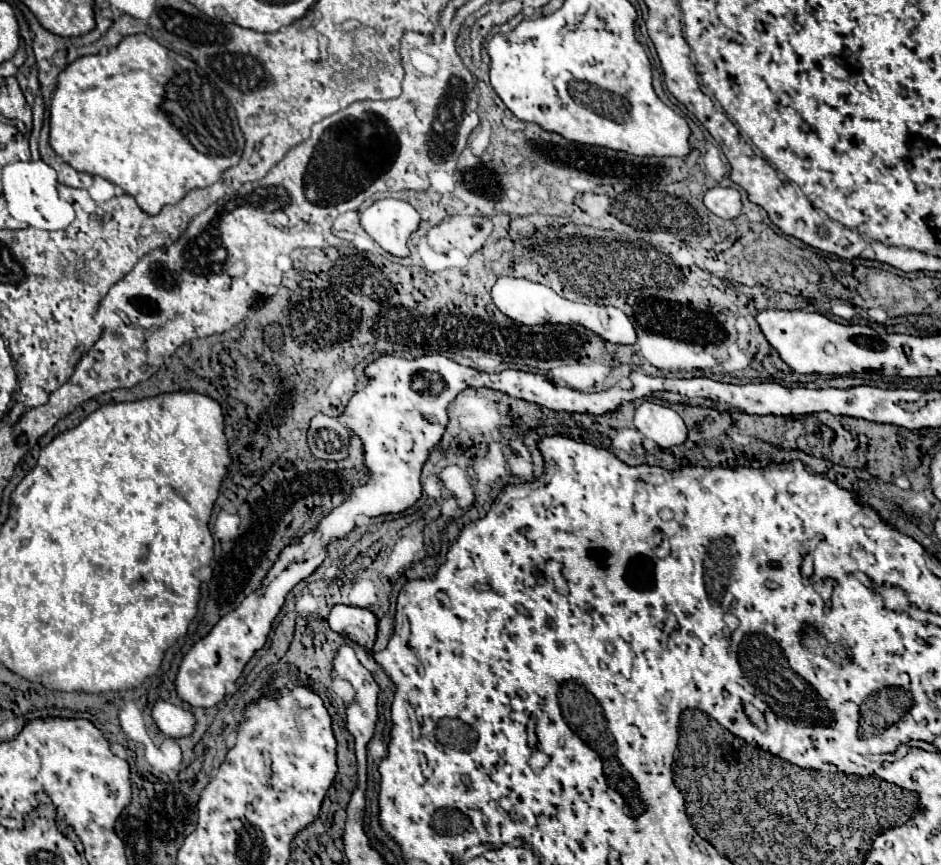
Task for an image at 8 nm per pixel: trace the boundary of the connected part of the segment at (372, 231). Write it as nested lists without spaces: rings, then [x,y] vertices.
[[[382,198],[360,216],[362,228],[390,254],[408,256],[408,238],[420,224],[420,214],[404,200]]]

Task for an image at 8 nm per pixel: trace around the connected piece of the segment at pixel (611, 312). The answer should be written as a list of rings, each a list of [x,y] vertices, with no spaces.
[[[500,276],[496,280],[496,284],[492,286],[492,300],[502,314],[506,314],[508,318],[512,318],[516,322],[528,324],[528,326],[534,326],[534,324],[582,324],[584,328],[596,332],[598,336],[602,336],[604,340],[614,342],[614,344],[634,344],[636,342],[636,330],[622,310],[618,310],[614,306],[602,306],[602,304],[572,302],[572,300],[558,296],[552,288],[538,284],[538,282],[530,282],[526,278]]]

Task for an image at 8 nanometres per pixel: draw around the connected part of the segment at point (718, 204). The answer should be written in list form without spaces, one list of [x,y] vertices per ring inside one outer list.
[[[714,186],[706,192],[704,204],[710,212],[724,220],[734,220],[742,212],[742,202],[740,202],[740,192],[736,188],[722,188]]]

